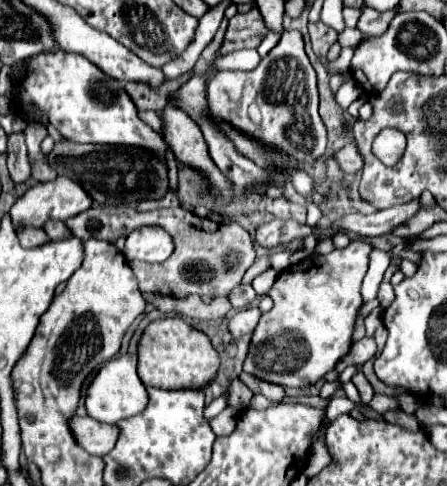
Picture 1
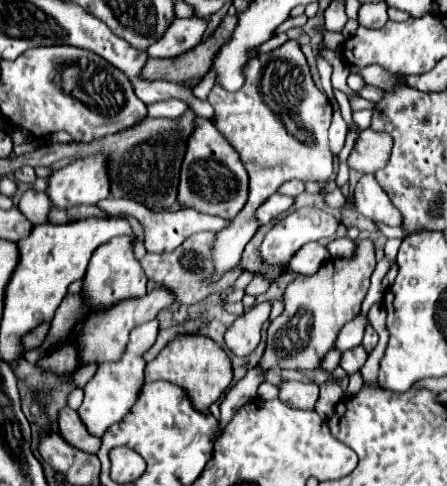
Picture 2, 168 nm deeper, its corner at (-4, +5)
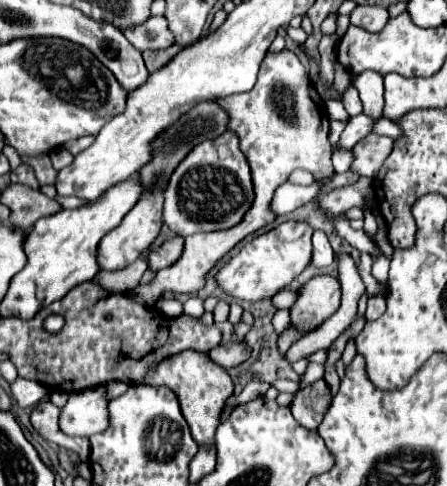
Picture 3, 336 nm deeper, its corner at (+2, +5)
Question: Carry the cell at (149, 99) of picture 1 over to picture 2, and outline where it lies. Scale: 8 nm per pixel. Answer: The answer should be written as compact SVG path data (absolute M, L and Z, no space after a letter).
M226 15L222 25L200 45L190 49L188 53L174 57L174 59L148 59L144 69L140 71L140 77L146 81L174 81L182 83L188 79L196 79L206 75L206 71L212 67L216 53L232 39L232 33L238 25L236 15Z

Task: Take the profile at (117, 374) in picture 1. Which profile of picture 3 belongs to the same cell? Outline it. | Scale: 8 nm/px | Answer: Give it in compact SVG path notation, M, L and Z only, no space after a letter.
M104 387L72 393L60 411L60 429L70 437L90 437L108 427Z

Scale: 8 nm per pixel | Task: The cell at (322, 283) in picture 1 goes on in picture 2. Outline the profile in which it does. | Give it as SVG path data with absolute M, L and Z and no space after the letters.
M362 239L356 243L354 255L348 259L328 259L314 275L296 275L284 291L284 311L270 321L266 349L258 361L264 371L270 369L320 369L322 357L334 349L338 331L354 315L360 313L360 305L370 287L370 275L376 267L374 243Z

